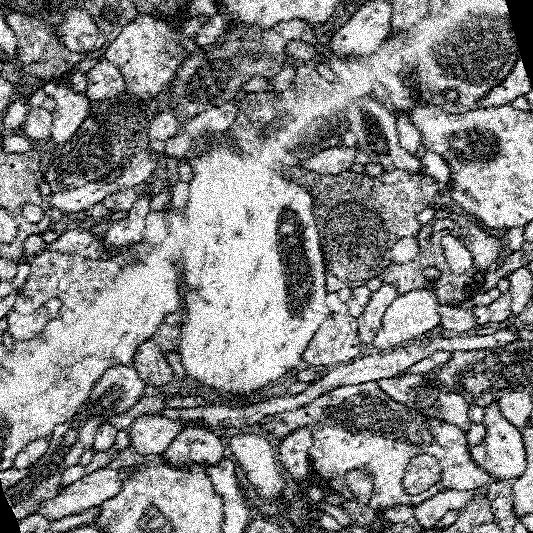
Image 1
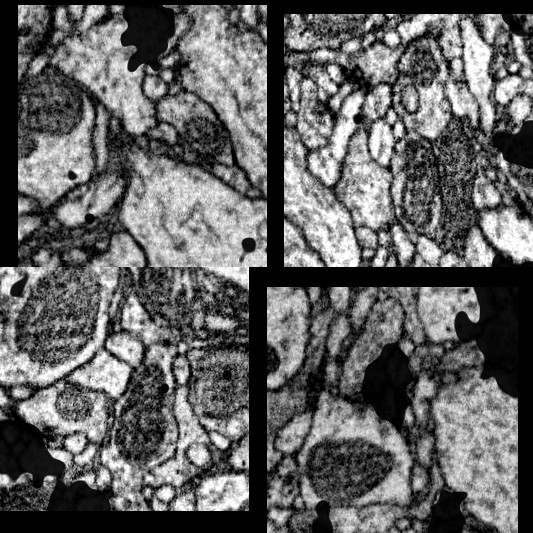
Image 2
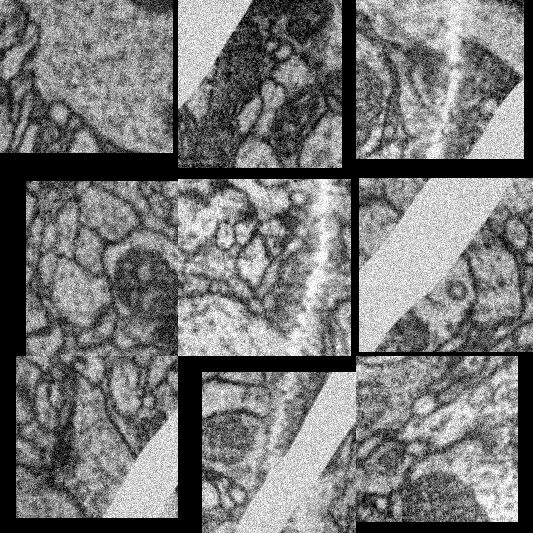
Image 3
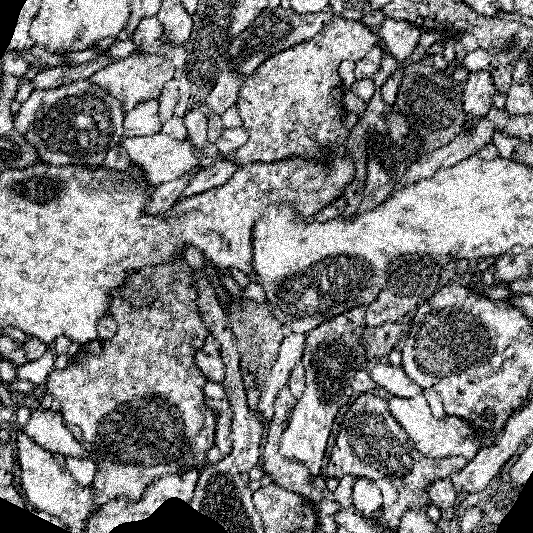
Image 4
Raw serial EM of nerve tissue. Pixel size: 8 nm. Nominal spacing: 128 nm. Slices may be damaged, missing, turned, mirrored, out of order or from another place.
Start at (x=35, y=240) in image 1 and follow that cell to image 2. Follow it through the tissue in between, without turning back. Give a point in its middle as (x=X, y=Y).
(x=380, y=98)

